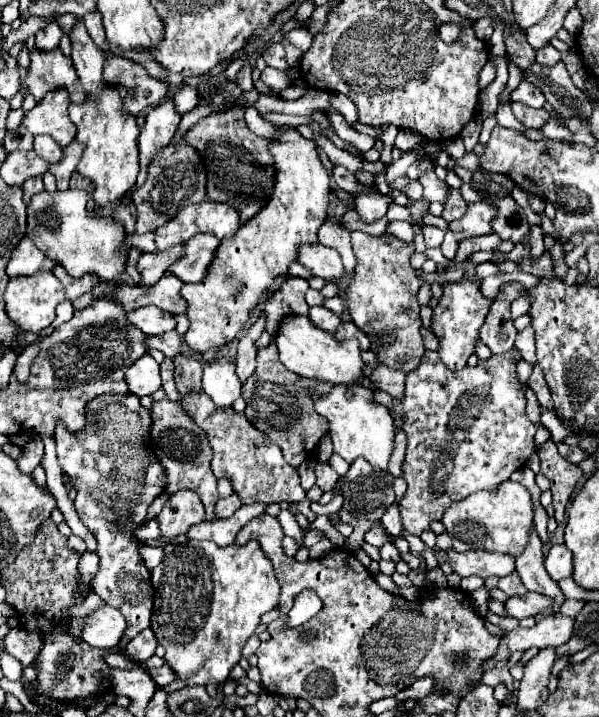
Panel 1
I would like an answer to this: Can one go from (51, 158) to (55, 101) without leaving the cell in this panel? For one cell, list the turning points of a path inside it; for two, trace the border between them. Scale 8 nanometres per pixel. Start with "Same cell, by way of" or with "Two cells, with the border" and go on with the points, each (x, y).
Two cells, with the border (34, 137), (41, 135), (51, 136), (51, 139), (54, 139), (58, 143), (58, 146), (61, 146), (63, 149)

